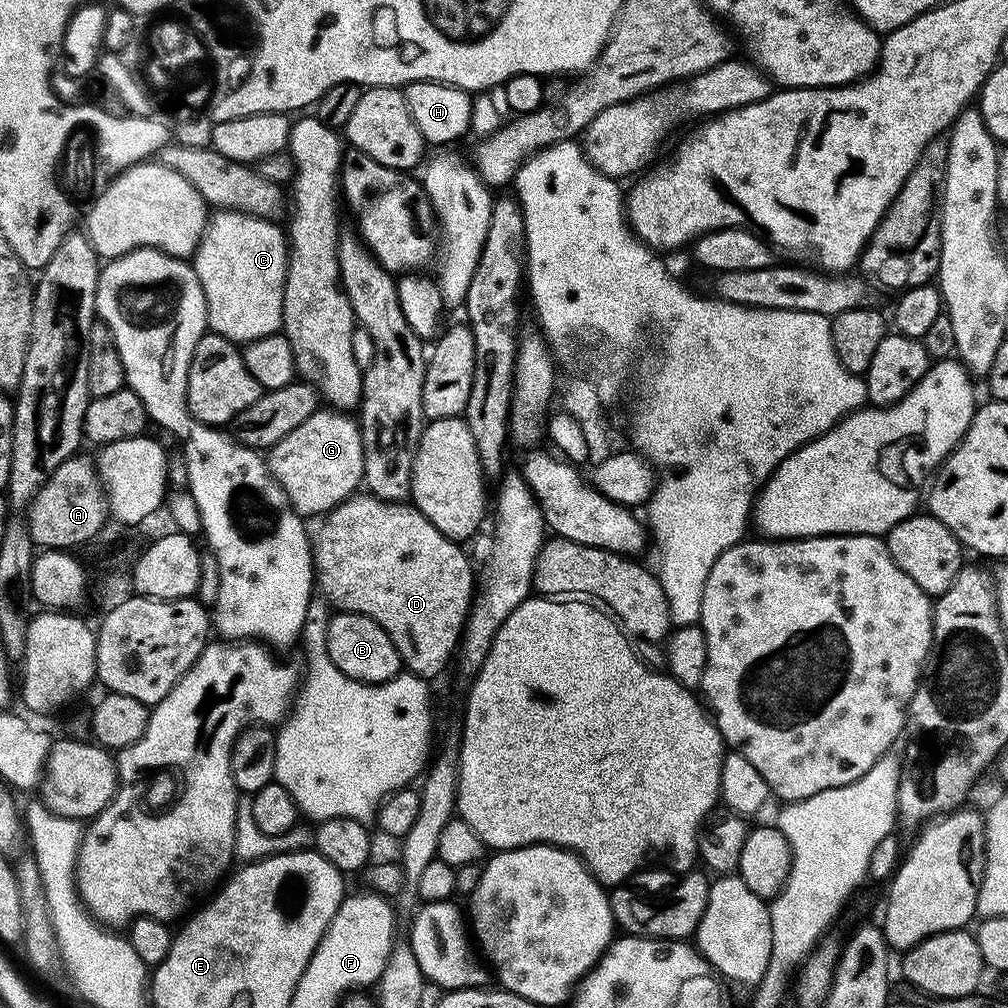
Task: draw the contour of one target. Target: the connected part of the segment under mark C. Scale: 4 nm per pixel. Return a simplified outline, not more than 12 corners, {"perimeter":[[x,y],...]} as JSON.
{"perimeter":[[220,210],[194,253],[217,336],[284,322],[283,227]]}

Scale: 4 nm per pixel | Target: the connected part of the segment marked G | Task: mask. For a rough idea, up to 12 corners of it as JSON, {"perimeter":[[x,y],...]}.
{"perimeter":[[318,410],[266,456],[302,518],[364,479],[359,423]]}

